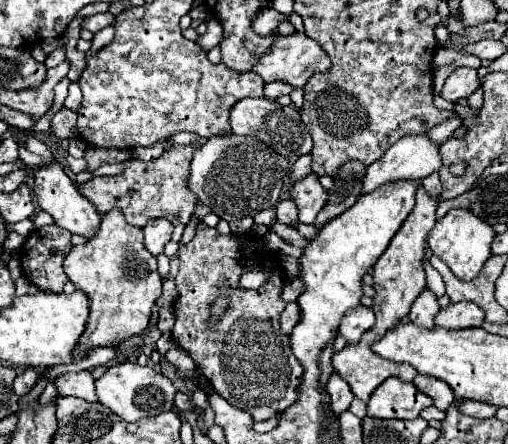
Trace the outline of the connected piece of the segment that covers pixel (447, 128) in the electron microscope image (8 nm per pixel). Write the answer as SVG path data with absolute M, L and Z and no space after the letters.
M450 116L448 120L444 120L442 124L438 124L438 126L434 126L434 128L430 130L430 138L432 138L436 144L444 144L460 124L462 124L462 120L460 120L458 116Z

